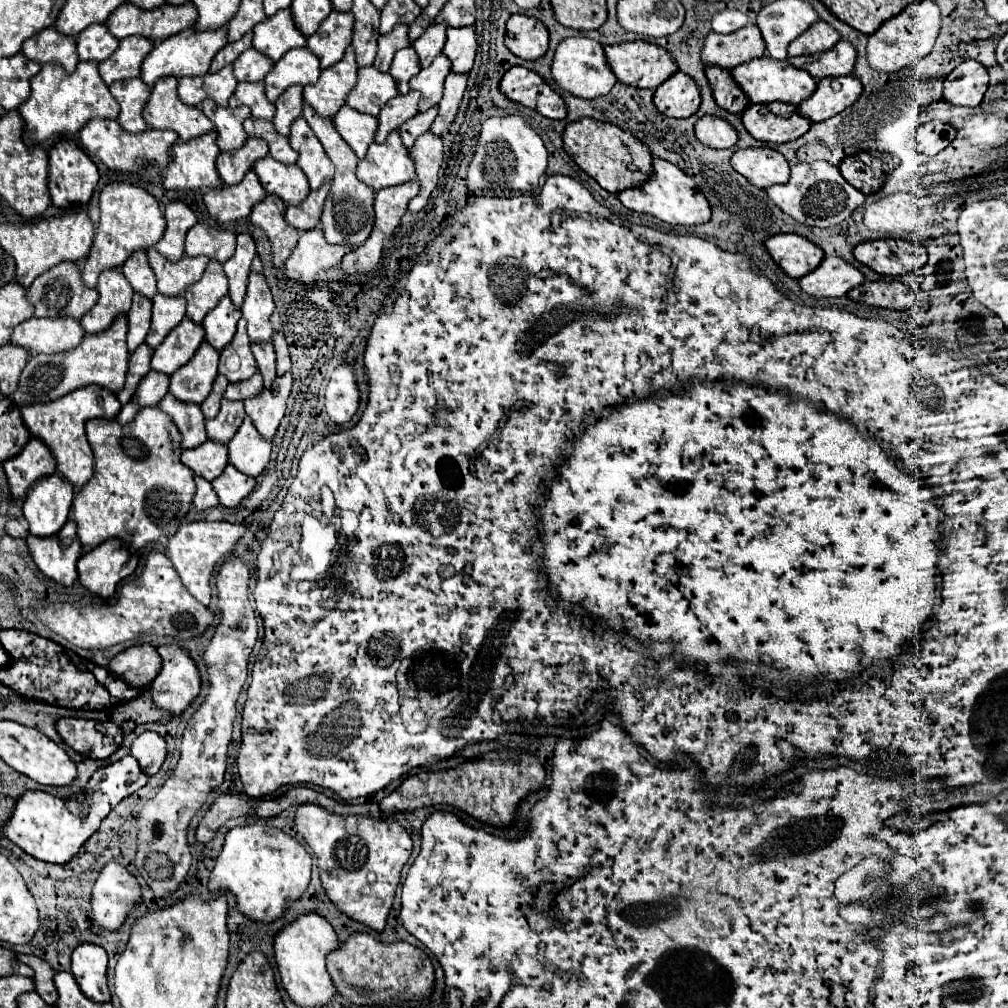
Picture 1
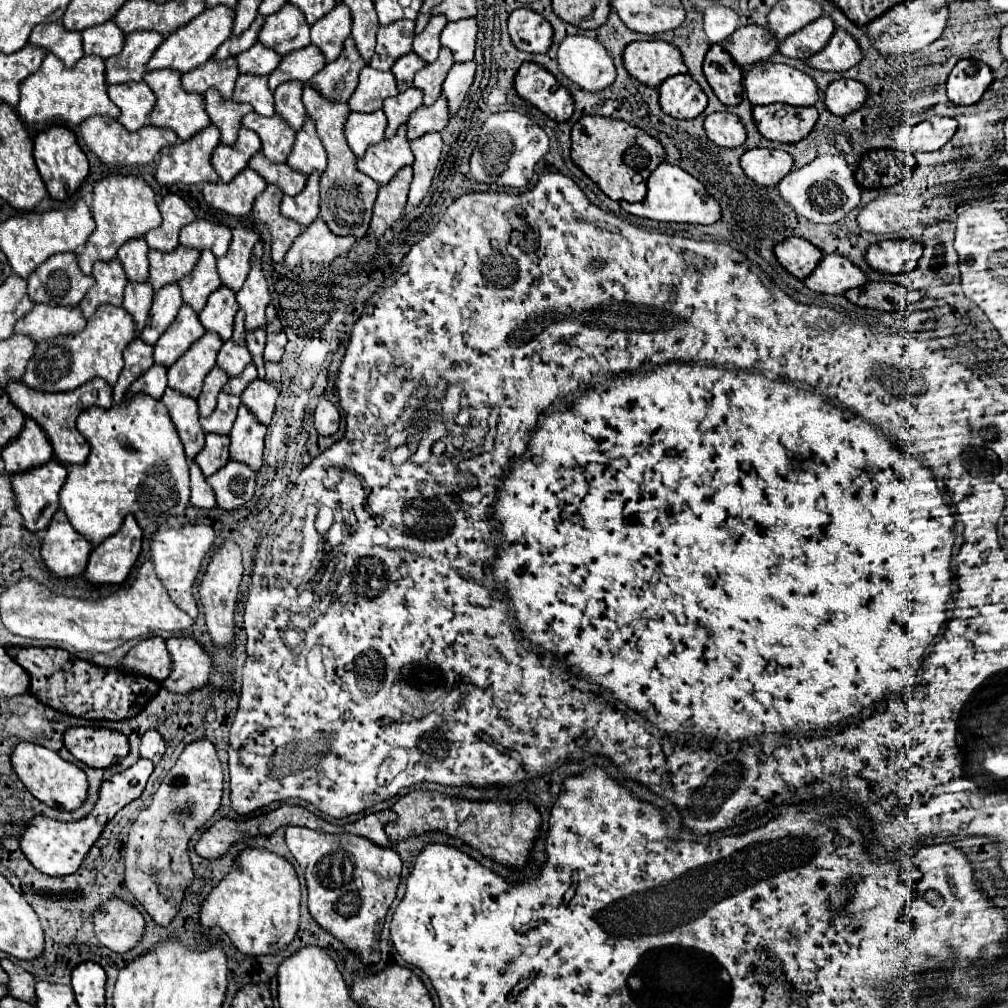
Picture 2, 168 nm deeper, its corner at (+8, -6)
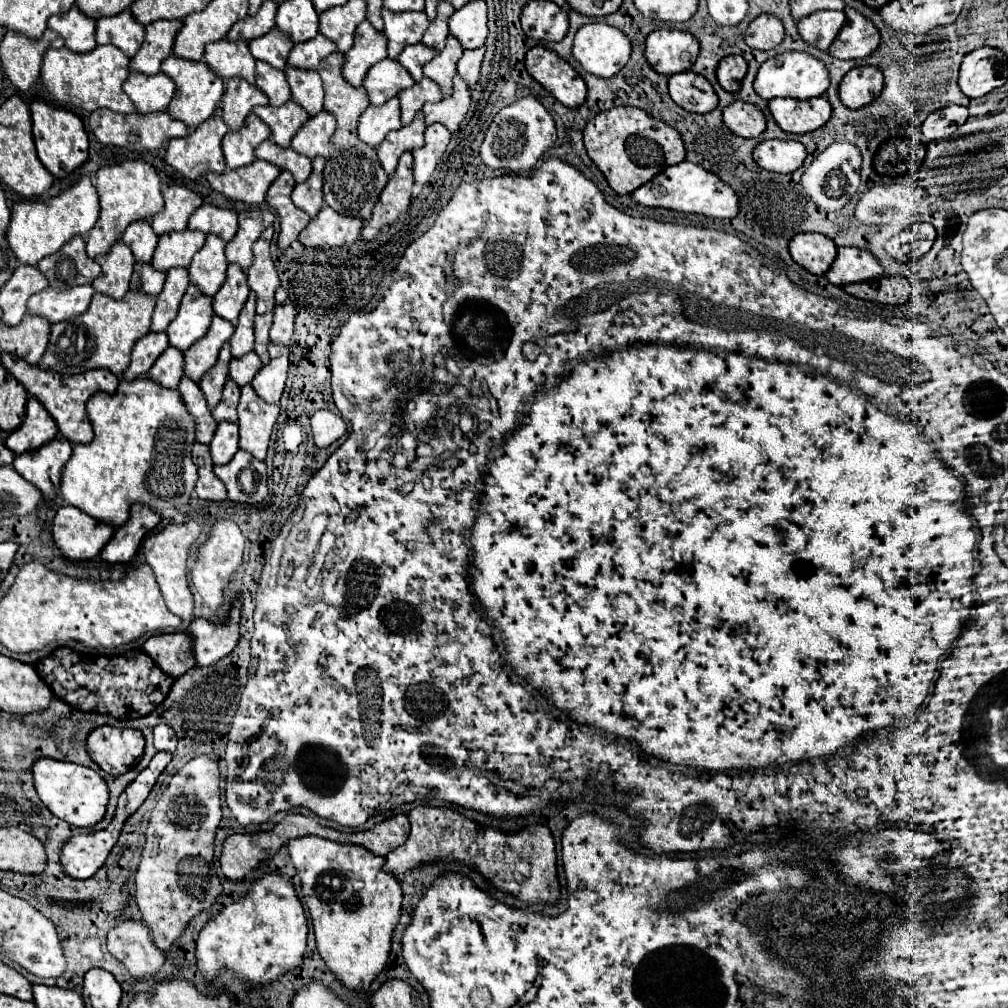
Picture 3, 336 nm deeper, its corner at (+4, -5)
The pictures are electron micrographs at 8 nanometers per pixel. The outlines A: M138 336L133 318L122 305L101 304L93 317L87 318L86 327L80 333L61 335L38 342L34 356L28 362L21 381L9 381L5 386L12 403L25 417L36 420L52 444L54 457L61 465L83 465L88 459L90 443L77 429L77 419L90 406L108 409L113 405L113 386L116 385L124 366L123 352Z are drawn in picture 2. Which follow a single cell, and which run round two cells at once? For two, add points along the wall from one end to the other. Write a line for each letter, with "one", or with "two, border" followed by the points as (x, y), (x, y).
A: two, border (21, 381), (34, 390), (51, 392), (73, 389), (97, 376), (112, 387)

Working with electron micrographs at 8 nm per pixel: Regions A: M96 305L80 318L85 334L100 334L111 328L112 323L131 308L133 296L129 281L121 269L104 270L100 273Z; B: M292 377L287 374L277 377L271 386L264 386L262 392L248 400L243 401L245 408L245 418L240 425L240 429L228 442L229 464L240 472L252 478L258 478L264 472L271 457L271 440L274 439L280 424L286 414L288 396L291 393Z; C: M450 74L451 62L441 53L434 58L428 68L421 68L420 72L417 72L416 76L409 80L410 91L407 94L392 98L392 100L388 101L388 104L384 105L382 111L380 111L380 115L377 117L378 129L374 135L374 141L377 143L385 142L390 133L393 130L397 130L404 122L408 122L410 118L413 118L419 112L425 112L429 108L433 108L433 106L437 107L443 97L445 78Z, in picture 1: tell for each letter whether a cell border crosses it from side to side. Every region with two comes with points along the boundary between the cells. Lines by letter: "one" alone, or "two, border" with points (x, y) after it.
A: one
B: two, border (246, 414), (255, 429), (265, 439), (270, 441)
C: two, border (410, 90), (414, 89), (420, 95), (417, 104), (419, 111)

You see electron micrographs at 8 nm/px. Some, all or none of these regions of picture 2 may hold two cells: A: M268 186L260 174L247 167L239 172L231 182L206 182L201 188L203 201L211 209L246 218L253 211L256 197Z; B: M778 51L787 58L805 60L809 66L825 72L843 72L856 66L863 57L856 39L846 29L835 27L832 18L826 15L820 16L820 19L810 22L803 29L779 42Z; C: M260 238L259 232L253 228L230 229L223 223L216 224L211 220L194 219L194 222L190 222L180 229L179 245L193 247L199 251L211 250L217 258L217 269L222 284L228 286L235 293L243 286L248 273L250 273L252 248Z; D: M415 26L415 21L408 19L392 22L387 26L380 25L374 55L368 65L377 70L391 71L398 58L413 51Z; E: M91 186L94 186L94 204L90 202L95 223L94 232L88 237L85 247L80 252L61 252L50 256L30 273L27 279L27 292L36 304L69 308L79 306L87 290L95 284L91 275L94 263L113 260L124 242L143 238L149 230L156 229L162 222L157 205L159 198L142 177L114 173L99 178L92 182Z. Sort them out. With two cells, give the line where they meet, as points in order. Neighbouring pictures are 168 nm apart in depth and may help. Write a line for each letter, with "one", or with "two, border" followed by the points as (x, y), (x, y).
A: one
B: two, border (835, 27), (825, 46), (807, 60)
C: two, border (231, 229), (227, 250), (217, 259)
D: one
E: two, border (77, 253), (76, 258), (79, 267), (90, 275)

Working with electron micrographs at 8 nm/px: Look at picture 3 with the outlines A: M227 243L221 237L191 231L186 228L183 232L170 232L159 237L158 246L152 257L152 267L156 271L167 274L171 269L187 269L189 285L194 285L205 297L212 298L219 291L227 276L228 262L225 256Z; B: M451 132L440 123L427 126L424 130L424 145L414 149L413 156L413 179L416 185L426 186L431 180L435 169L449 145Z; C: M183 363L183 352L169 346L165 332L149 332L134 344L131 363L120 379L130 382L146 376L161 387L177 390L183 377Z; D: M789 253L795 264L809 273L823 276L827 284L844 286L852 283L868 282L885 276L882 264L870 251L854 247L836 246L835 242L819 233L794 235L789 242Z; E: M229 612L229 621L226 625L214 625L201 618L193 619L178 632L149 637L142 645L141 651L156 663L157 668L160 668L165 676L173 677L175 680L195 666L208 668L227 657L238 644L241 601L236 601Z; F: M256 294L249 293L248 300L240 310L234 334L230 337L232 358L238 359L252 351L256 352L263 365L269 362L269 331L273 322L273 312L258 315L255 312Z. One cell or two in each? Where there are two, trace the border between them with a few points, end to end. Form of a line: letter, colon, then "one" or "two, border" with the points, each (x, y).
A: two, border (207, 236), (196, 252), (187, 268)
B: one
C: two, border (169, 346), (151, 365), (145, 375)
D: two, border (837, 246), (831, 265), (822, 275)
E: two, border (185, 628), (191, 641), (191, 654), (195, 665)
F: two, border (256, 313), (253, 321), (254, 350)

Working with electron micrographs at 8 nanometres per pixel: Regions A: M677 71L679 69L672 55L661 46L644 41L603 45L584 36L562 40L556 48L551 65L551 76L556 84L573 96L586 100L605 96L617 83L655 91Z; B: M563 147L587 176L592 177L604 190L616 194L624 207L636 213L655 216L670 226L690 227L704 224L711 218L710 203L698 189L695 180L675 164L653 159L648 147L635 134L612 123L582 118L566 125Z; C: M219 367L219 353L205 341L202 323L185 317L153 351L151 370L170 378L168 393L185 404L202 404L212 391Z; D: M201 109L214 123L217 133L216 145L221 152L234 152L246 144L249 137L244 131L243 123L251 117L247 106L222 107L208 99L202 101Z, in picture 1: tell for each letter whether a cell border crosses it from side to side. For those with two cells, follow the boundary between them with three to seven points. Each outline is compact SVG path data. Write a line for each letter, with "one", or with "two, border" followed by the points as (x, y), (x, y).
A: two, border (603, 45), (603, 54), (607, 66), (617, 82)
B: two, border (653, 159), (651, 162), (652, 170), (647, 178), (639, 185), (627, 187), (617, 195)
C: two, border (204, 340), (185, 364), (174, 371), (169, 377)
D: one

